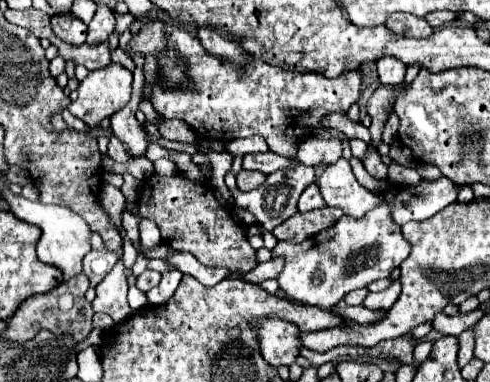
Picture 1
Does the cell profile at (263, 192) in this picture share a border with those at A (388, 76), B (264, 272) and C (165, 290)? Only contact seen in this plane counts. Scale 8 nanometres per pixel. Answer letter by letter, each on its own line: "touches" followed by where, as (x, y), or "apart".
A: apart
B: apart
C: apart

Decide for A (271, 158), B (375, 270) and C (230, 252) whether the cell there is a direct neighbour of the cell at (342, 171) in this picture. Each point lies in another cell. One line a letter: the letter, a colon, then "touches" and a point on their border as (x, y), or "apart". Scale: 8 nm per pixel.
A: apart
B: touches (365, 213)
C: apart

